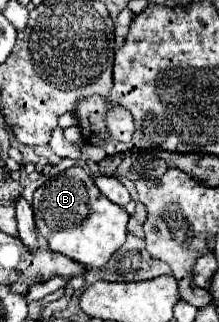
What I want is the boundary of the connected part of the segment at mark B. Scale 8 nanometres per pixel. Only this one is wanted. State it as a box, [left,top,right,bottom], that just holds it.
[32,167,128,269]

